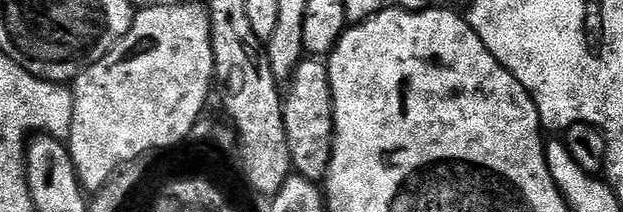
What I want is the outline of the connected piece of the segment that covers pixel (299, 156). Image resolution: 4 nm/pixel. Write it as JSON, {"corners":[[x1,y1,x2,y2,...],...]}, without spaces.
{"corners":[[318,57,303,58,294,71,289,87,290,92,286,91,284,95,282,111,291,165,297,174,308,181,321,184,330,169,330,154,334,144,334,106,329,66]]}

